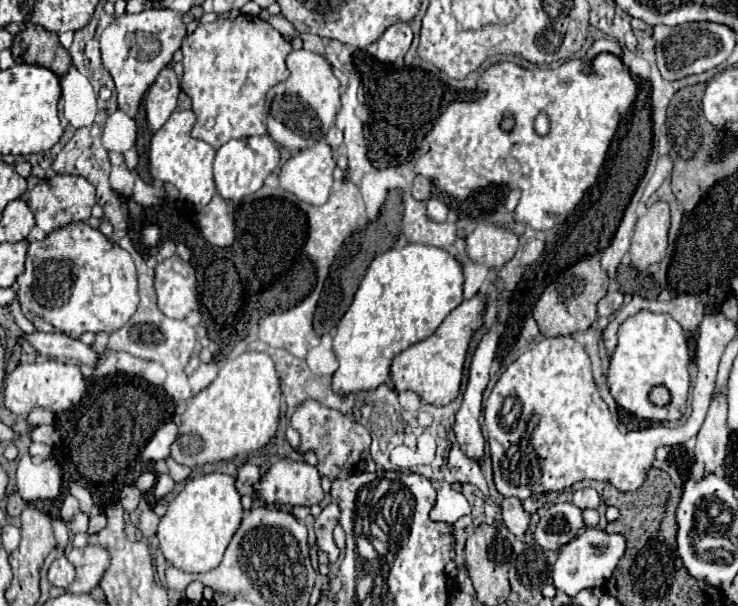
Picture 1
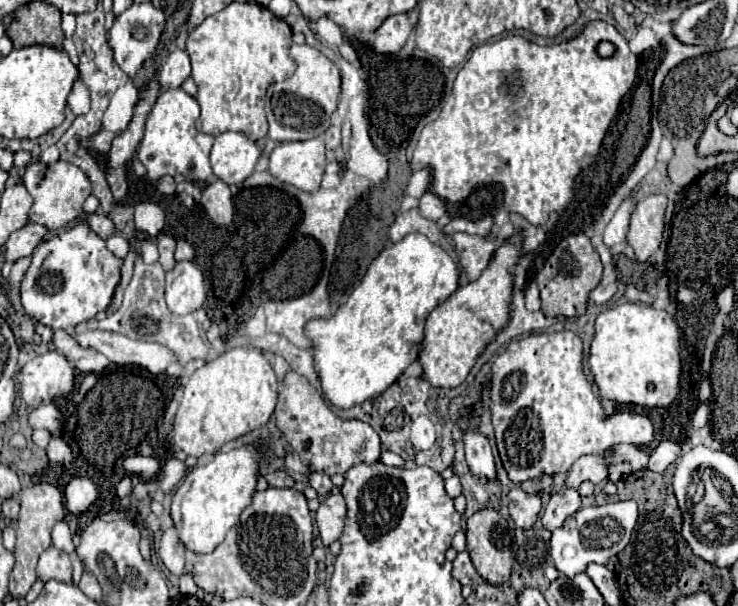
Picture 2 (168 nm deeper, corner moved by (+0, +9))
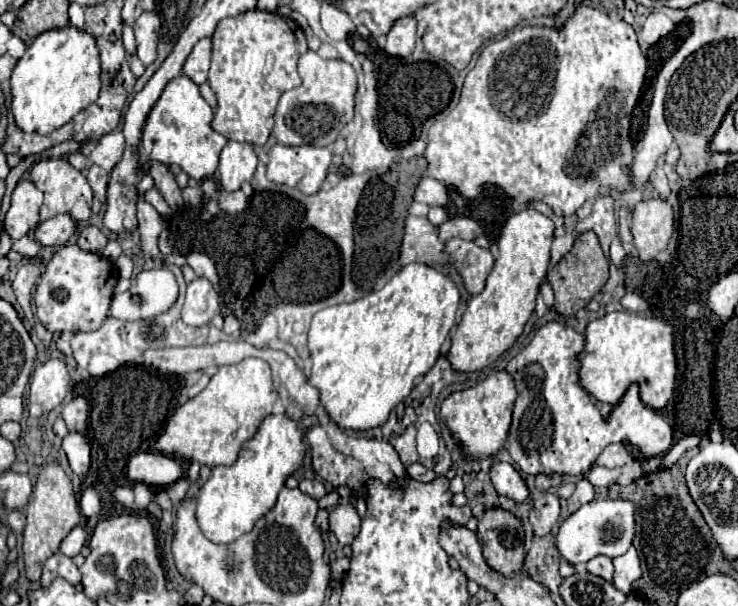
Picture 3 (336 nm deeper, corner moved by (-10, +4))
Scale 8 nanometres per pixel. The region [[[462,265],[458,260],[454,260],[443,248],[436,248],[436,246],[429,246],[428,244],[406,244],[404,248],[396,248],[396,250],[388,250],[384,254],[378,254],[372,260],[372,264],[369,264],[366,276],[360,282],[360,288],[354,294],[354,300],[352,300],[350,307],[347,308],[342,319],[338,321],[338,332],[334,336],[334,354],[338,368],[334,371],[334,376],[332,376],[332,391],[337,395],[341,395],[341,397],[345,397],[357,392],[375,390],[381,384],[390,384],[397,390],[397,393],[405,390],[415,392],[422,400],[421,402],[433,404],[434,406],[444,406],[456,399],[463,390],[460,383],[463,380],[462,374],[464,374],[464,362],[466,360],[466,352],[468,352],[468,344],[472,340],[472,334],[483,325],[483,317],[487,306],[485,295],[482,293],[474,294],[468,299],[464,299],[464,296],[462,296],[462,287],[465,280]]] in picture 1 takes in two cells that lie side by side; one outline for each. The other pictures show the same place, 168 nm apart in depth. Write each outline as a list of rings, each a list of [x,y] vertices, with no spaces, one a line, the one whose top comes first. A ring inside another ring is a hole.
[[[406,244],[404,248],[378,254],[372,264],[369,264],[350,307],[338,321],[338,332],[334,336],[334,354],[338,368],[332,376],[332,391],[345,397],[357,392],[375,390],[381,384],[390,384],[394,358],[412,344],[433,334],[444,318],[465,300],[462,296],[465,280],[462,265],[443,248],[428,244]]]
[[[474,294],[456,306],[428,338],[400,352],[391,364],[390,385],[397,390],[397,393],[405,390],[415,392],[421,402],[434,406],[444,406],[456,399],[463,390],[460,383],[463,380],[468,344],[472,340],[472,334],[483,325],[486,306],[485,295]]]

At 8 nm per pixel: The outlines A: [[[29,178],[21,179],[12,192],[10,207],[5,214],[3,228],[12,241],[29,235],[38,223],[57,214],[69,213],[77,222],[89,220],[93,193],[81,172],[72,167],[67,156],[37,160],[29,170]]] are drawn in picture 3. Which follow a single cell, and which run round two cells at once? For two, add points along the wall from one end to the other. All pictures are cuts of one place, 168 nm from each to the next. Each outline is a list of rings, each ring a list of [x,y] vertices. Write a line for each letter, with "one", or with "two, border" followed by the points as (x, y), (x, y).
A: two, border (30, 178), (32, 183), (42, 193), (42, 203), (38, 212), (40, 220)

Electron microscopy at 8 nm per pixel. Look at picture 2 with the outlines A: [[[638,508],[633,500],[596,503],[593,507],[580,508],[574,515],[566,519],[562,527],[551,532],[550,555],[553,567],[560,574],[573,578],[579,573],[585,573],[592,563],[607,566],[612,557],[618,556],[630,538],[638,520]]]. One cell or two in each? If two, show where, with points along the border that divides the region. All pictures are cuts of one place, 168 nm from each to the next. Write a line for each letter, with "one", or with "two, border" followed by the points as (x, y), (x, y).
A: one

